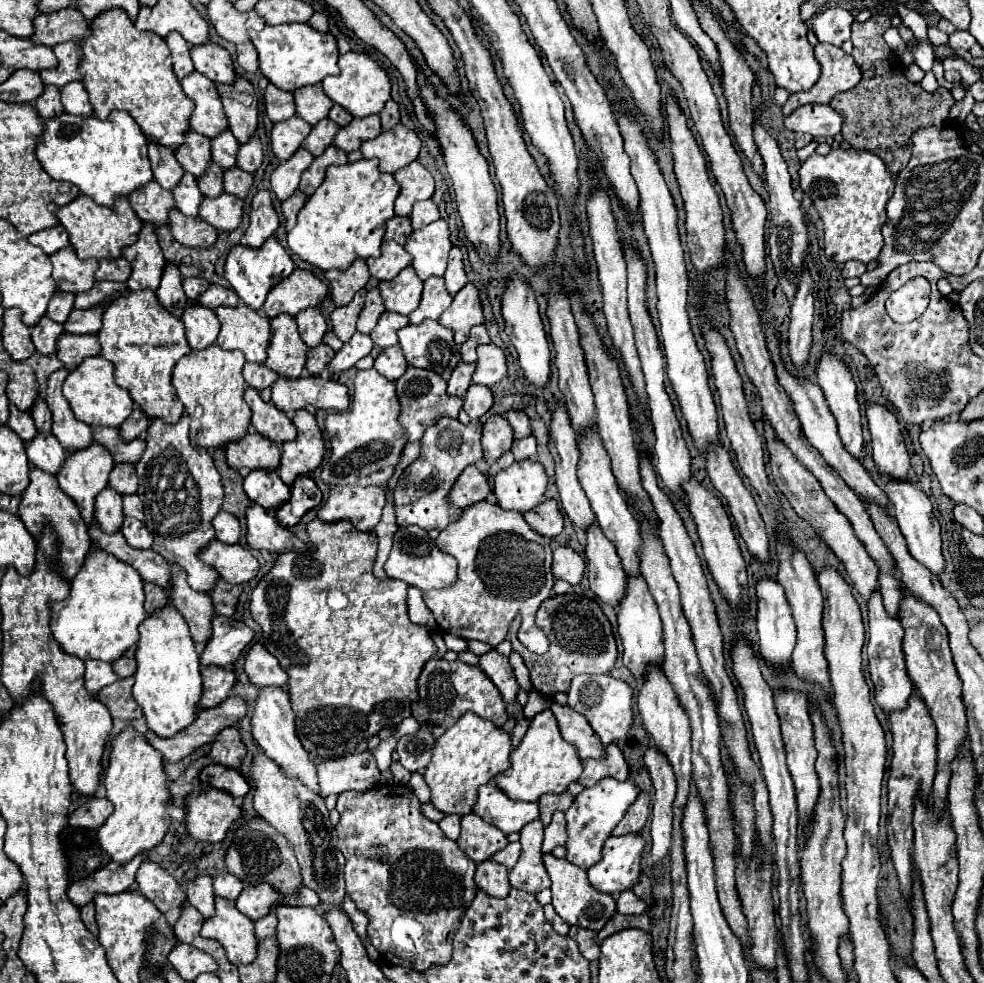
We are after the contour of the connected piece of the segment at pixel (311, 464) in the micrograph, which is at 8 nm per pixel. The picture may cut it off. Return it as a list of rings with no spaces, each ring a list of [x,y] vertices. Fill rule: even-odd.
[[[298,410],[294,416],[294,426],[298,430],[296,440],[284,444],[282,462],[280,462],[280,478],[284,484],[292,486],[298,476],[308,476],[314,472],[326,454],[322,432],[316,424],[314,414],[308,410]]]

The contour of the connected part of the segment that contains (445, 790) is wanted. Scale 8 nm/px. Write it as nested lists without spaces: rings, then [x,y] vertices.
[[[472,712],[464,714],[436,740],[432,760],[424,772],[424,780],[430,788],[430,804],[444,814],[470,814],[476,804],[478,786],[488,784],[496,774],[510,766],[512,750],[508,732]]]

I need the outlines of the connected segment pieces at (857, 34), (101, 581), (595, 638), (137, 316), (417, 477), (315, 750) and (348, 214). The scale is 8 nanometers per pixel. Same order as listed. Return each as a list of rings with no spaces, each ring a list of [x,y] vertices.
[[[874,14],[866,22],[852,22],[852,58],[862,70],[862,80],[852,90],[838,94],[830,106],[844,118],[842,136],[856,150],[868,150],[880,156],[892,174],[898,174],[910,160],[912,142],[910,136],[916,128],[944,126],[948,124],[948,112],[954,106],[954,98],[946,88],[938,88],[934,94],[922,90],[920,84],[910,82],[904,76],[902,60],[888,48],[882,34],[890,28],[890,16]]]
[[[96,550],[88,554],[82,570],[72,580],[70,596],[52,608],[50,628],[66,654],[112,664],[138,642],[138,626],[144,618],[142,578],[126,562]]]
[[[580,594],[552,596],[536,614],[536,624],[544,630],[550,640],[550,650],[542,656],[526,650],[520,640],[510,640],[512,650],[524,658],[530,670],[530,680],[534,690],[552,698],[556,692],[568,692],[570,682],[578,674],[608,674],[614,668],[618,650],[608,618],[602,614],[596,600]]]
[[[166,266],[156,294],[152,290],[140,290],[114,300],[104,312],[102,330],[98,332],[102,356],[114,364],[116,384],[128,390],[136,408],[140,408],[150,420],[160,420],[162,424],[174,424],[180,420],[180,416],[172,416],[170,412],[178,400],[170,380],[172,380],[174,364],[182,356],[190,354],[190,346],[184,338],[184,326],[178,320],[186,304],[188,298],[182,290],[180,272],[172,270],[172,266]]]
[[[440,418],[436,426],[430,426],[424,432],[420,458],[406,468],[406,472],[396,482],[394,488],[398,526],[416,524],[424,530],[432,528],[444,530],[450,522],[456,522],[462,516],[462,508],[452,506],[448,502],[448,492],[452,490],[460,472],[482,458],[480,440],[482,440],[482,424],[478,420],[462,424],[460,420],[454,418]]]
[[[338,520],[334,524],[310,524],[308,530],[314,530],[314,534],[310,534],[316,552],[310,554],[310,558],[300,558],[300,554],[282,554],[276,562],[276,566],[258,582],[258,586],[252,592],[252,602],[250,602],[250,612],[252,618],[260,624],[262,628],[262,644],[264,648],[278,658],[282,670],[290,676],[288,688],[290,688],[290,702],[292,702],[292,710],[296,712],[296,732],[300,742],[304,744],[304,748],[310,754],[316,754],[320,758],[340,758],[344,754],[348,754],[350,750],[354,750],[362,740],[368,740],[372,736],[376,736],[382,728],[386,726],[396,726],[400,724],[404,718],[408,718],[412,714],[410,706],[412,702],[416,702],[418,698],[418,676],[424,668],[424,664],[436,654],[436,646],[434,640],[430,636],[430,630],[422,624],[414,624],[408,618],[408,606],[406,606],[406,596],[408,596],[408,584],[400,582],[400,580],[380,580],[372,574],[372,566],[376,560],[376,552],[378,552],[378,542],[374,532],[362,532],[358,528],[354,528],[354,524],[350,520]]]
[[[376,160],[330,166],[320,188],[308,198],[298,214],[298,224],[288,232],[288,246],[304,262],[320,270],[346,270],[356,258],[380,256],[386,220],[394,216],[398,182],[392,174],[382,174]]]

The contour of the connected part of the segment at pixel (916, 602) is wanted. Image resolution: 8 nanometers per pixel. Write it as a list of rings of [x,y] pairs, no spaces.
[[[904,590],[902,600],[900,600],[898,618],[904,626],[902,646],[904,646],[908,676],[914,682],[920,696],[924,698],[924,702],[928,704],[932,720],[934,720],[936,730],[938,730],[938,742],[936,742],[938,766],[936,766],[932,796],[934,796],[936,812],[942,812],[944,806],[946,806],[948,782],[950,782],[950,776],[952,776],[950,766],[952,766],[960,746],[966,742],[966,736],[968,736],[964,702],[962,702],[962,686],[960,686],[960,678],[956,674],[952,654],[950,654],[950,648],[948,648],[946,628],[940,622],[940,616],[936,614],[936,610],[930,604],[926,604],[924,600],[920,600],[920,598],[916,598],[916,596],[912,596],[910,592]]]

